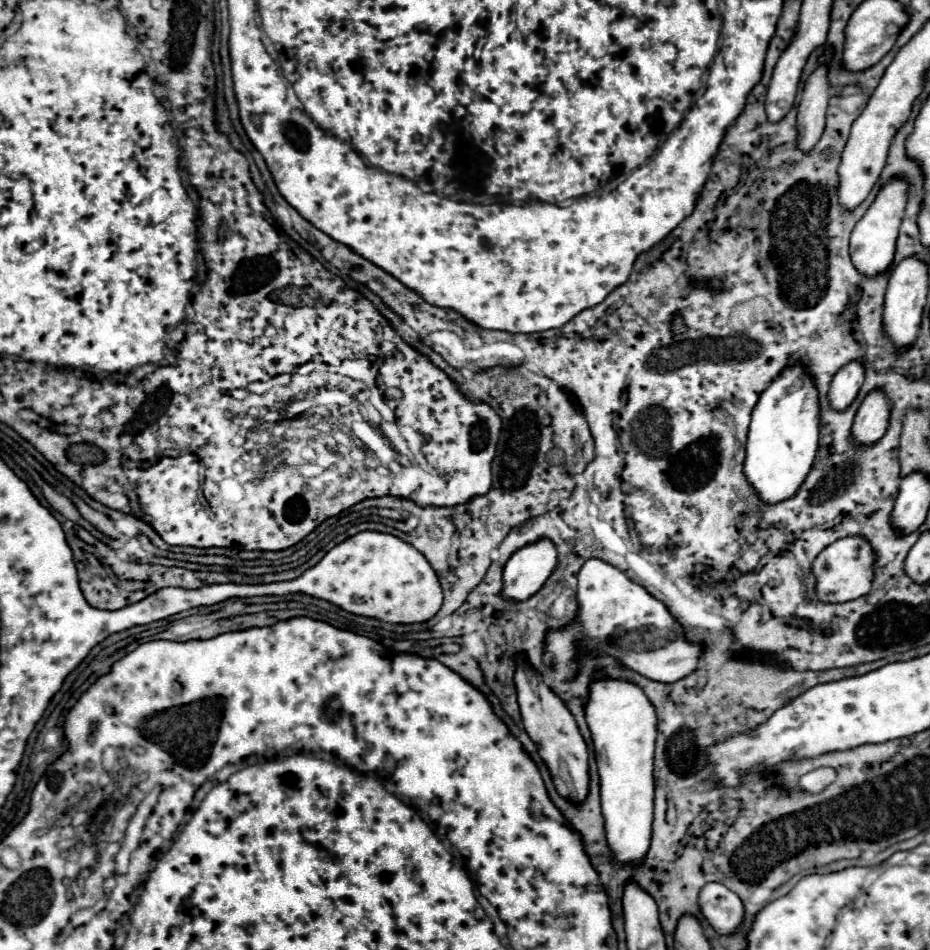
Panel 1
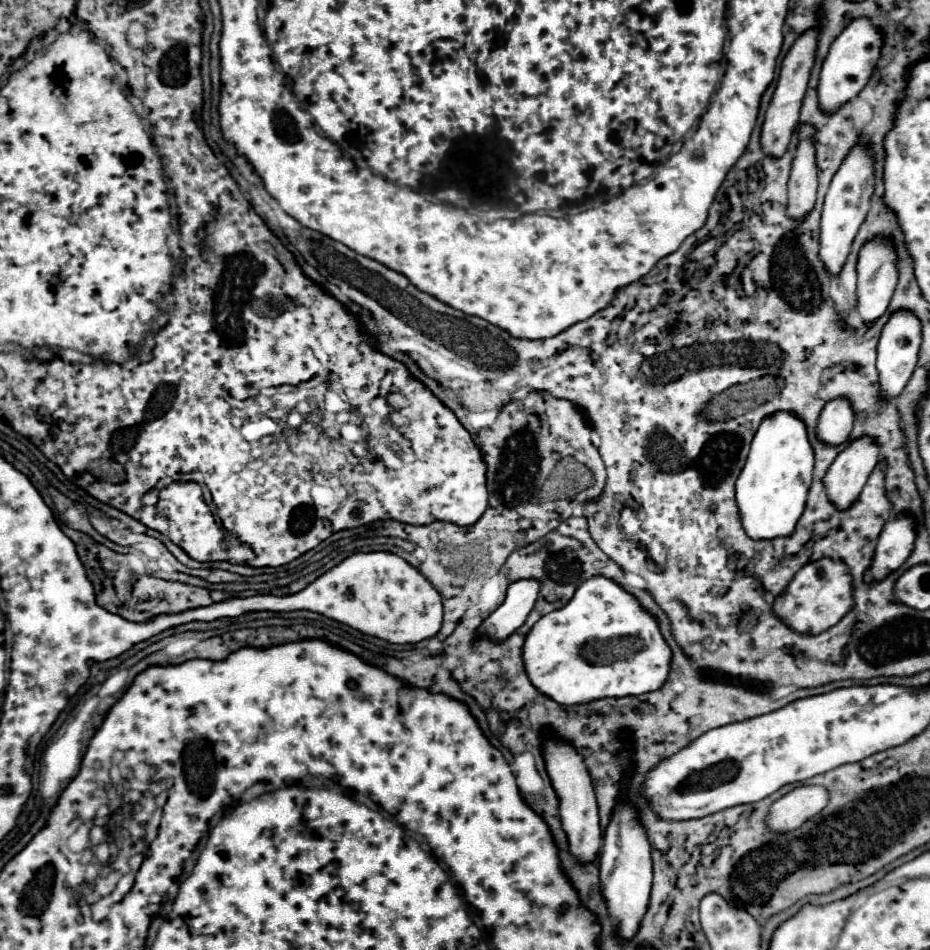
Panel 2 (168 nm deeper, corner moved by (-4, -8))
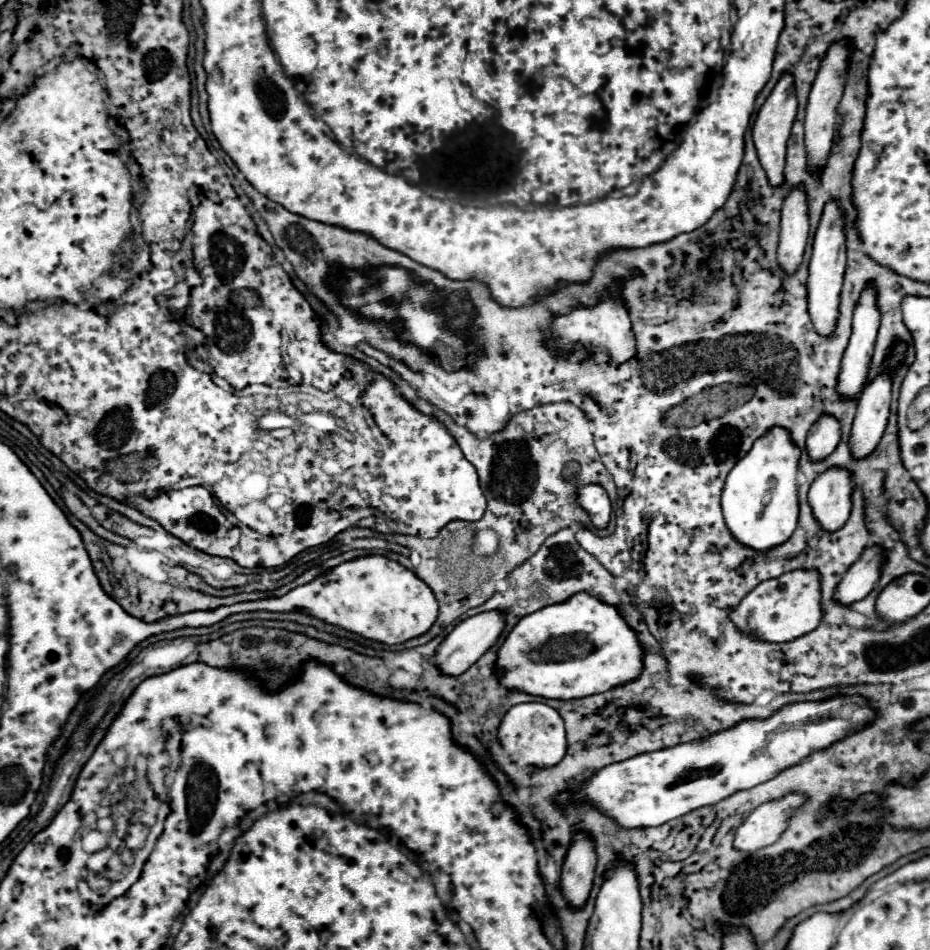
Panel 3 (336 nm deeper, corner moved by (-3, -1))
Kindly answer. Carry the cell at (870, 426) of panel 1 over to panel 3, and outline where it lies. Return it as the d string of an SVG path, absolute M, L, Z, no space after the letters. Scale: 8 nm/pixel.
M831 466L815 478L809 490L809 500L815 518L823 524L823 528L833 532L847 522L853 490L853 474L843 466Z

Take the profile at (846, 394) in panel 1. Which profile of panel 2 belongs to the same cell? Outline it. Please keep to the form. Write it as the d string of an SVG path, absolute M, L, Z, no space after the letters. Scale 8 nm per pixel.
M834 399L820 413L816 437L820 439L820 443L828 447L842 445L852 431L852 423L854 423L854 411L850 407L850 401Z

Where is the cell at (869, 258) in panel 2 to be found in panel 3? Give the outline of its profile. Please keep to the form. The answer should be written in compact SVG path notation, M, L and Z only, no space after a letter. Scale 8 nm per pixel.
M869 282L863 288L863 292L859 296L859 302L855 306L853 334L851 334L849 346L847 346L843 362L841 362L841 374L839 374L837 390L845 398L857 398L863 392L863 388L865 388L865 378L867 378L867 370L869 370L869 362L871 362L871 354L873 354L873 344L875 344L877 330L879 330L879 318L881 318L881 312L877 308L877 288L875 288L873 282Z

